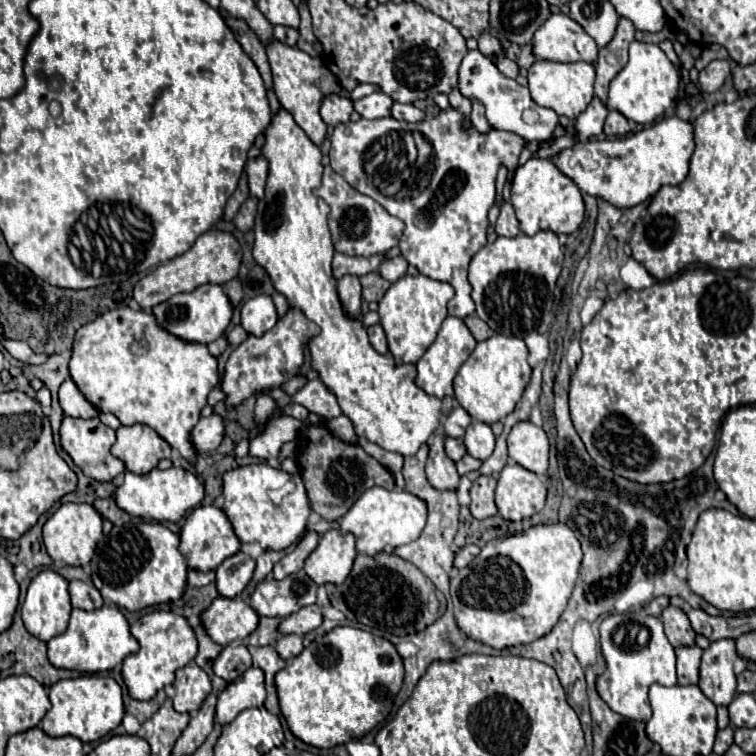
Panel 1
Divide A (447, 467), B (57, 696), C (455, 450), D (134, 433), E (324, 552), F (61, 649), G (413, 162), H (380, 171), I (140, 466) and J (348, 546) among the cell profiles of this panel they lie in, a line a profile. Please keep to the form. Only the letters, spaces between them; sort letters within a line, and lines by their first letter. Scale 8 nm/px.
A
B
C
D I
E J
F
G H

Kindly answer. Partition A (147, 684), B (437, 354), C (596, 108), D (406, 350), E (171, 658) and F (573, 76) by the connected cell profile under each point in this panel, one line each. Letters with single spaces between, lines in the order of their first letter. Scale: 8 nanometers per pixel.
A E
B
C
D
F

